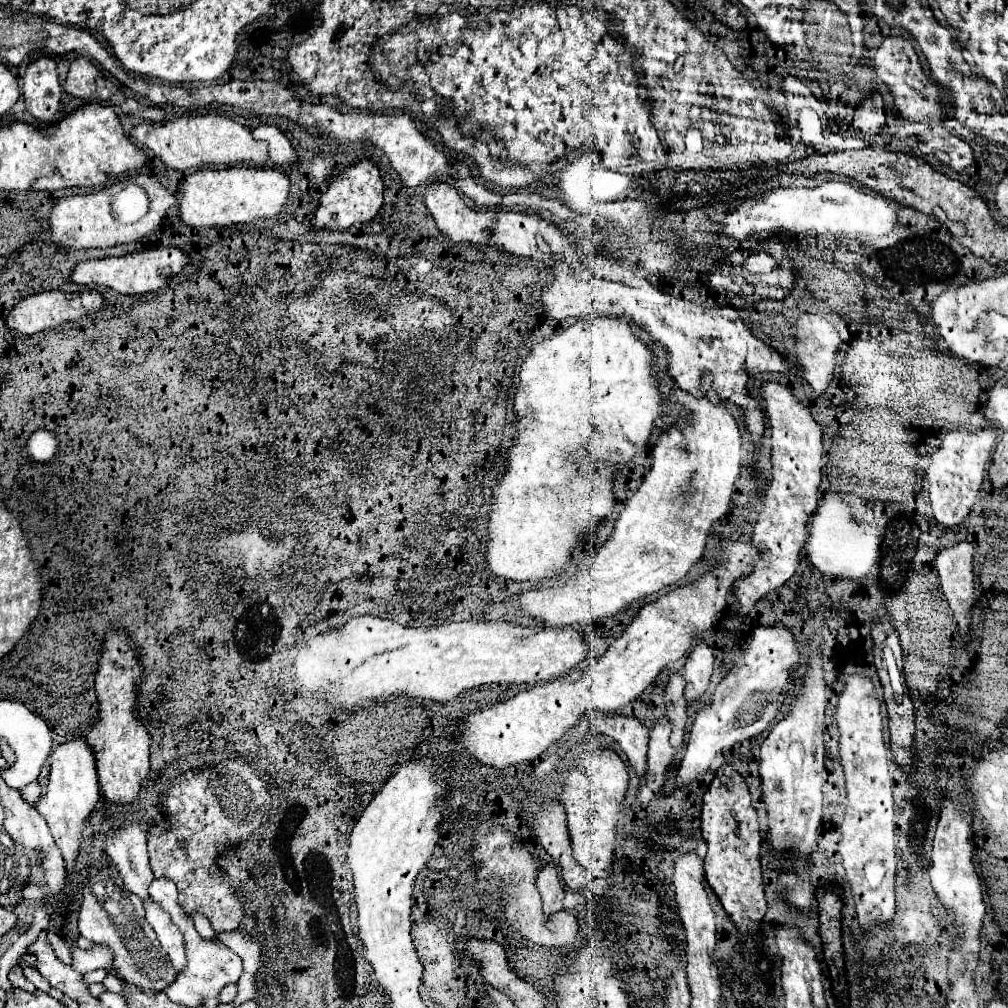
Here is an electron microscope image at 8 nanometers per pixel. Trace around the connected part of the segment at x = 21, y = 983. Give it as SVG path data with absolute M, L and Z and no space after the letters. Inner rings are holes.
M12 966L12 970L10 970L8 976L10 976L10 982L12 982L16 988L22 988L22 990L28 990L28 992L34 992L34 990L36 990L34 984L26 980L26 976L22 974L22 968L20 968L20 966Z

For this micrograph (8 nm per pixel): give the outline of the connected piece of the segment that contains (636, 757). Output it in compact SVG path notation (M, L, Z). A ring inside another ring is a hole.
M634 717L613 718L613 730L607 730L607 735L612 737L624 754L628 756L630 766L642 778L646 770L646 754L648 754L648 728Z

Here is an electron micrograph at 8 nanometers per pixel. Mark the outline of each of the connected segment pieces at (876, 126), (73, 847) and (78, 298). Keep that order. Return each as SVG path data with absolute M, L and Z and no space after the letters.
M872 94L866 102L856 108L854 128L862 130L862 134L878 134L884 126L884 102L880 94Z
M74 736L72 740L62 742L52 752L50 780L48 780L46 794L40 796L40 800L34 806L46 818L50 834L56 840L68 870L72 870L72 866L76 862L76 856L80 850L80 840L82 840L82 828L100 796L102 794L100 794L98 774L96 774L96 756L94 756L92 746L86 742L86 738L80 738L80 736Z
M60 290L40 292L40 294L20 300L6 316L6 326L20 334L36 334L36 332L42 332L48 328L56 328L70 320L78 320L78 318L86 316L88 312L96 312L102 308L104 308L104 298L98 296L98 292L80 292L80 294L66 294Z

